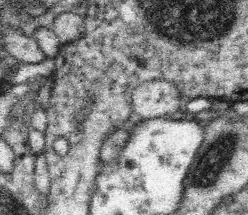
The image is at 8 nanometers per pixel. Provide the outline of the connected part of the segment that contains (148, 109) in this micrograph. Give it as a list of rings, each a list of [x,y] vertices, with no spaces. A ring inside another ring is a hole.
[[[146,81],[131,94],[131,108],[144,119],[170,116],[183,105],[174,82]]]

